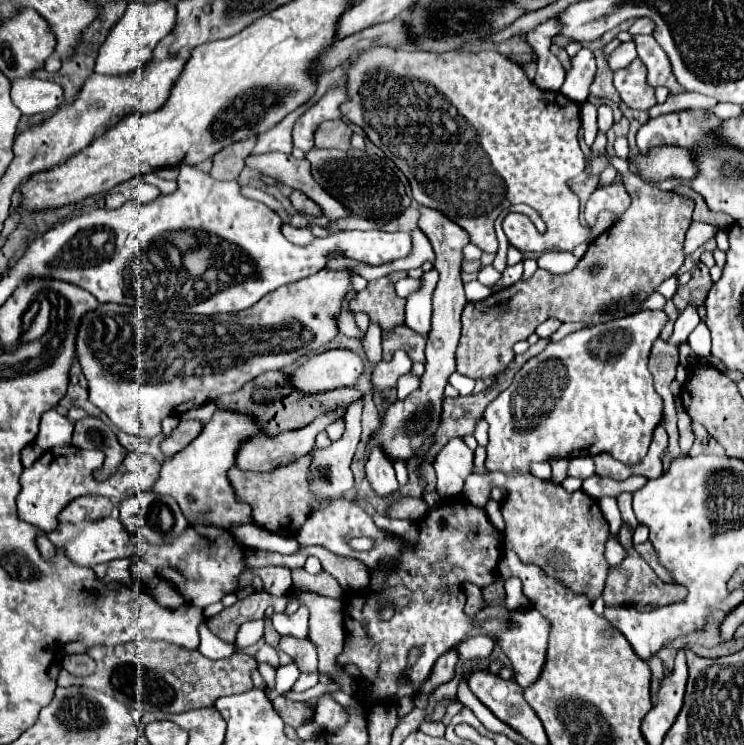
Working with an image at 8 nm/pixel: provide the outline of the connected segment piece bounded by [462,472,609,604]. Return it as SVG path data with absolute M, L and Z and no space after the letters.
M503 472L469 475L462 493L469 503L483 507L495 486L505 486L509 490L507 498L501 502L501 513L507 524L504 530L507 532L507 548L515 550L521 562L539 566L545 574L557 578L565 588L575 594L585 594L593 604L601 596L601 584L609 572L604 555L609 524L603 518L597 500L587 496L583 490L569 494L561 486L553 486L551 482L539 480L531 474L505 476Z

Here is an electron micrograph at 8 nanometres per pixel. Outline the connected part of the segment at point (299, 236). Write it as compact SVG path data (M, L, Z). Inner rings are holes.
M283 224L283 226L281 226L281 232L283 232L283 236L285 236L289 242L301 244L301 246L307 246L307 244L313 242L313 238L315 238L315 234L311 232L311 226L295 228L295 226L291 226L291 224Z

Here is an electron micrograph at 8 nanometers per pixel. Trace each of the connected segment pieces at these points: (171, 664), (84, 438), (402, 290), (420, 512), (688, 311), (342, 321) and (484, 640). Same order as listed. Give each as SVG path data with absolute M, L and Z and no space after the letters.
M153 640L115 646L111 658L115 660L113 668L101 668L87 678L75 678L61 667L56 682L59 686L79 684L79 686L103 690L109 696L117 698L119 702L129 704L141 712L153 712L153 710L187 712L195 708L213 706L213 702L221 696L243 694L251 690L253 688L251 670L257 668L255 658L239 650L233 652L229 658L211 660L205 658L199 650L185 650L175 644L153 642Z
M87 416L79 422L75 422L73 430L73 446L89 448L89 450L103 450L105 452L105 468L115 470L117 464L127 454L127 448L123 448L115 436L115 432L95 416Z
M405 276L401 280L395 282L395 292L401 296L401 298L407 298L413 290L417 290L417 282L421 282L419 278L411 278L411 276Z
M403 498L395 502L389 509L388 517L392 519L407 519L415 521L425 516L427 505L422 498Z
M689 304L681 314L679 318L675 320L675 332L673 336L669 338L671 344L679 344L681 340L685 340L693 330L695 326L699 324L699 314L697 314L697 308L693 304Z
M341 310L341 318L337 318L337 326L339 326L339 332L345 334L345 336L351 336L351 338L359 338L359 328L355 326L355 320L353 320L353 314L349 310Z
M473 636L459 644L461 658L489 658L493 650L493 640L489 636Z

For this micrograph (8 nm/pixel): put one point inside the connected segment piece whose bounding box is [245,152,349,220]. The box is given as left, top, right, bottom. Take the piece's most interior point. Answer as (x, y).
(296, 173)

